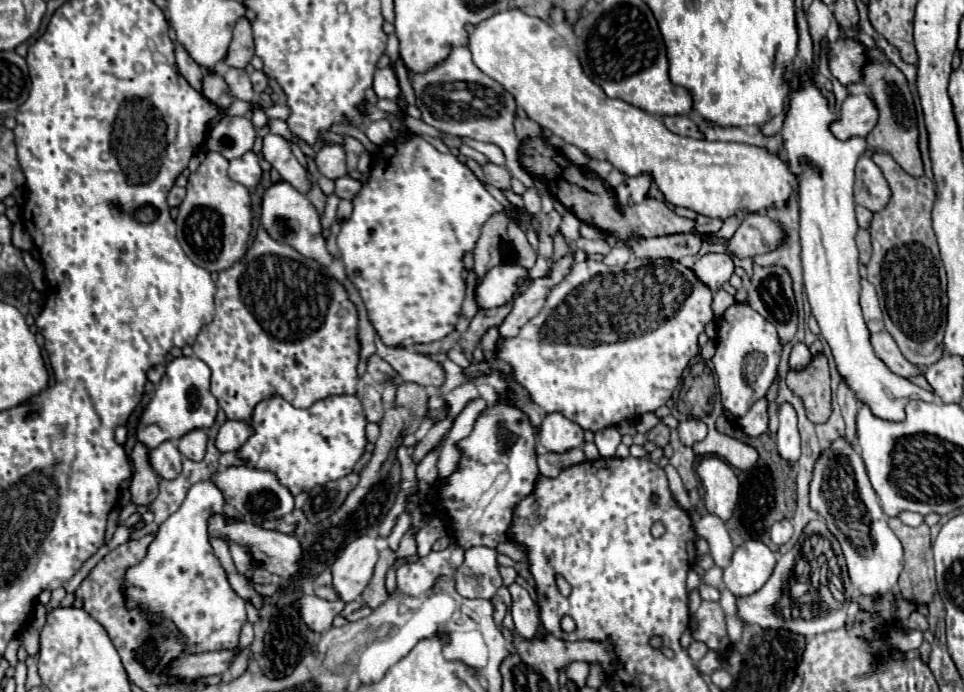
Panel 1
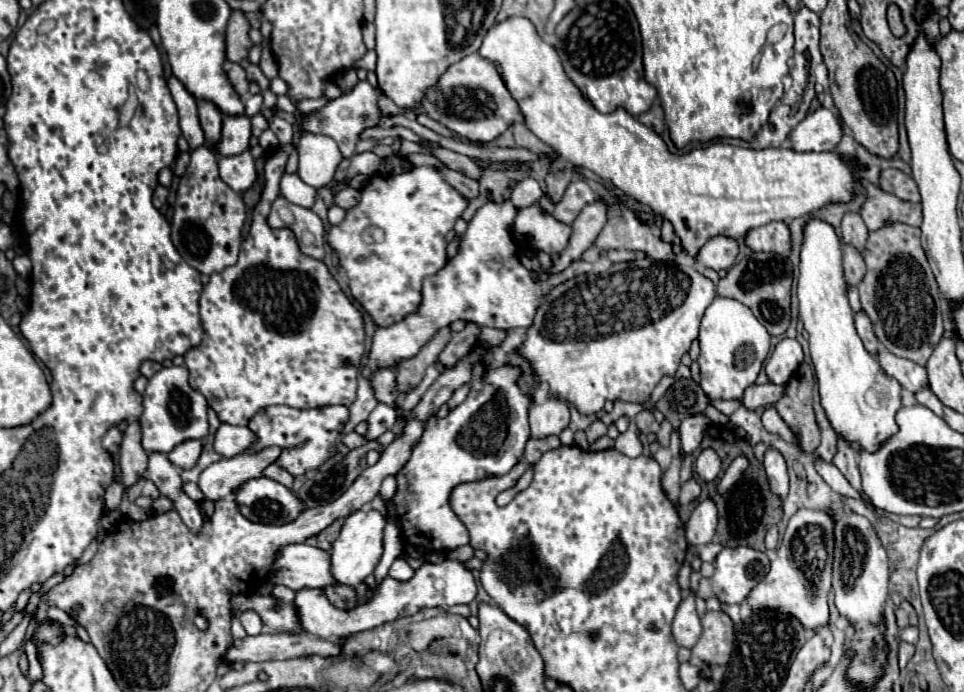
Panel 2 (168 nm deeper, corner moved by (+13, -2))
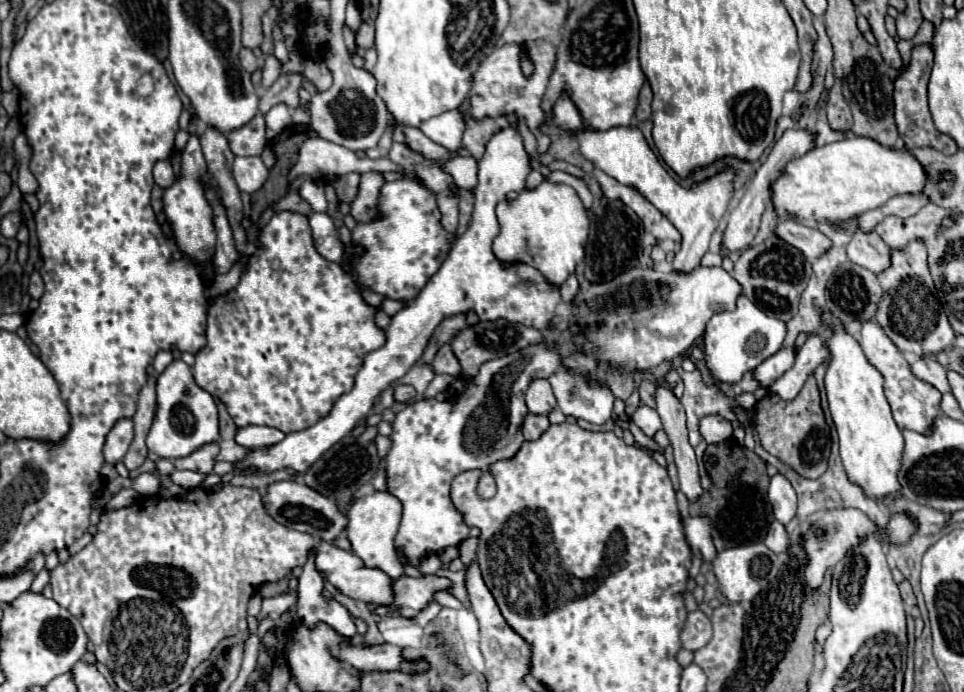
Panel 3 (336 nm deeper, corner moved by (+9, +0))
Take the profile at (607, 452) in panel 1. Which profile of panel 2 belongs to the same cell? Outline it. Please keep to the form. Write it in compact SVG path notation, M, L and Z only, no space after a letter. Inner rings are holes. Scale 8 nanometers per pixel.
M593 420L593 422L589 424L589 428L587 428L587 440L593 442L593 440L597 440L599 436L603 436L605 432L607 432L607 426L605 426L601 420Z

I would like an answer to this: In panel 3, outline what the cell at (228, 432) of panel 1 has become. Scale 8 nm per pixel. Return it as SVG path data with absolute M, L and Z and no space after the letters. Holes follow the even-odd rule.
M245 426L245 428L237 428L235 432L235 442L245 448L271 446L275 442L281 442L283 438L285 434L281 430L269 426Z

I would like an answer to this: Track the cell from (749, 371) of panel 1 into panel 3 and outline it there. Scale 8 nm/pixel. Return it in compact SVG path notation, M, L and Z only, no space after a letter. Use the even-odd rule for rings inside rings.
M739 296L735 310L717 312L707 322L703 334L705 364L717 382L735 384L743 378L743 374L755 370L763 360L773 356L781 348L783 338L785 338L785 324L781 320L769 318L751 300Z

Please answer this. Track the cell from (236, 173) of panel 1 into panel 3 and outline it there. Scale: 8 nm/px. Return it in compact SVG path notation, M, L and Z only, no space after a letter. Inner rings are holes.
M237 156L233 162L233 178L241 192L255 192L267 180L267 166L259 156Z

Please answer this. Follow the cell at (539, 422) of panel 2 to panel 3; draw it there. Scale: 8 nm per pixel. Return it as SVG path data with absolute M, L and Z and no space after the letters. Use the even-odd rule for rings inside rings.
M535 380L527 388L527 408L531 414L537 416L549 416L551 410L557 408L555 394L551 390L551 384L547 380Z

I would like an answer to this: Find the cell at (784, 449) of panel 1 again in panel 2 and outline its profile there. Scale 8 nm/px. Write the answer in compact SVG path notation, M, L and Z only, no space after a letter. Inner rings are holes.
M767 450L763 464L767 470L771 492L777 494L781 500L785 500L789 494L789 476L787 476L787 466L785 466L783 456L777 450Z

